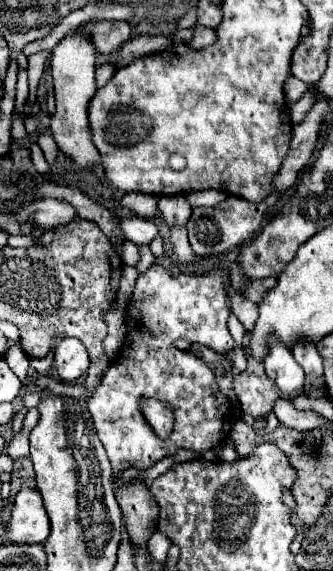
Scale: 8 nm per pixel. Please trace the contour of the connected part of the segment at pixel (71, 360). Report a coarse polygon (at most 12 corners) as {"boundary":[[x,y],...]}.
{"boundary":[[65,338],[55,350],[59,380],[87,374],[89,354],[81,340]]}

